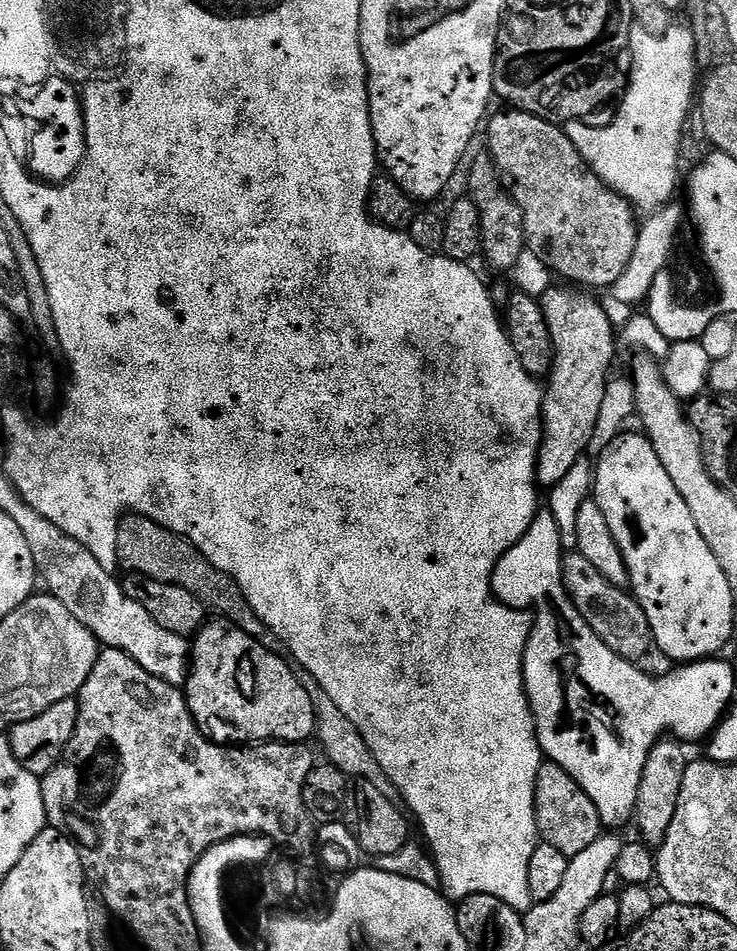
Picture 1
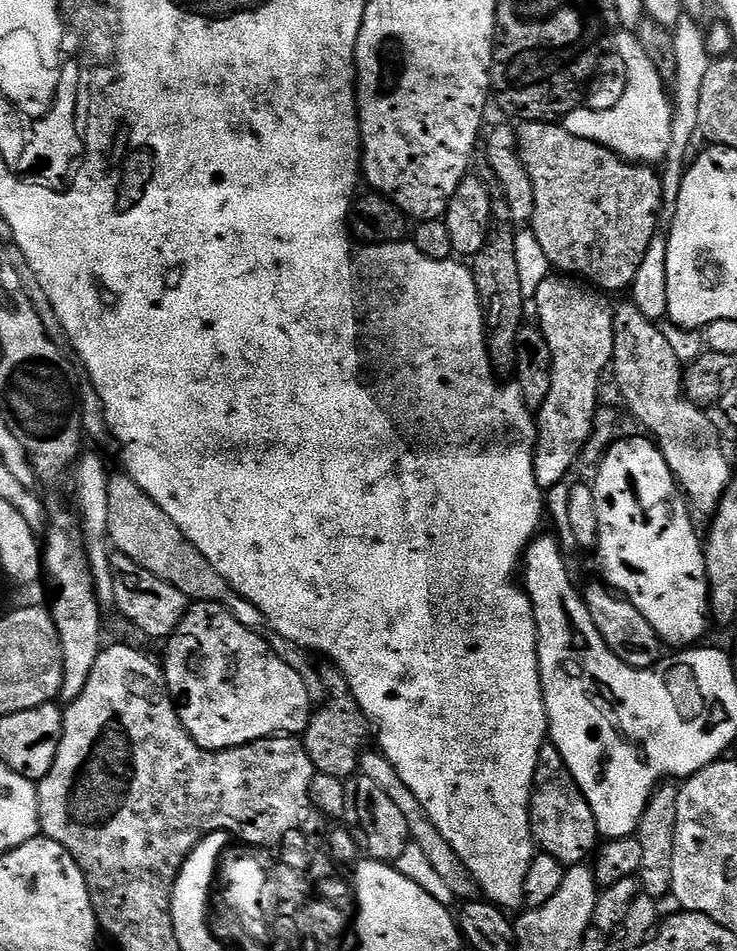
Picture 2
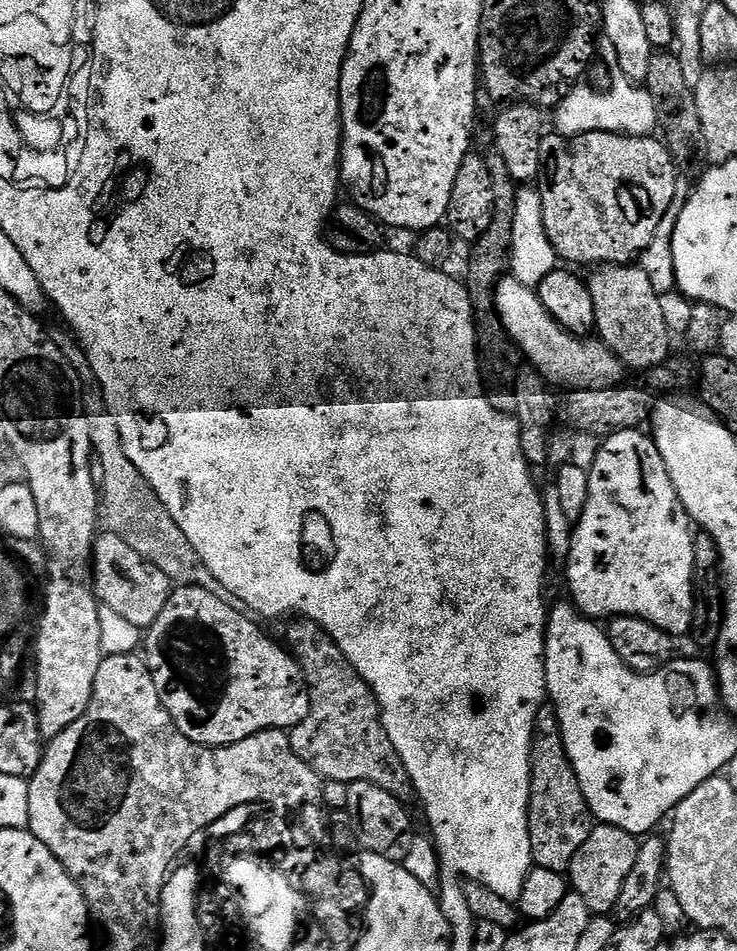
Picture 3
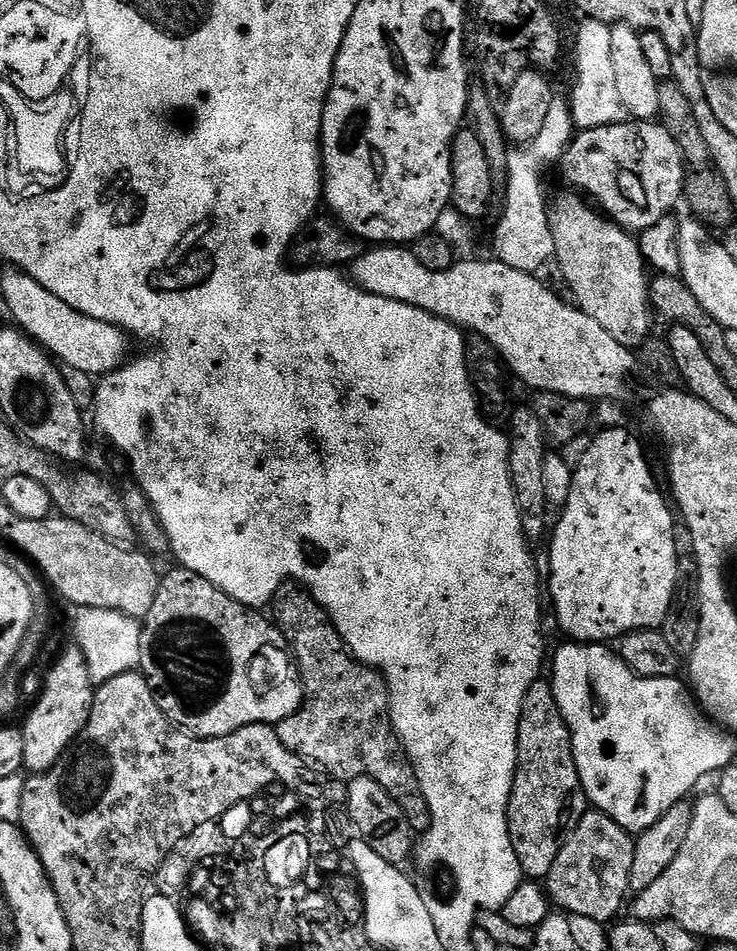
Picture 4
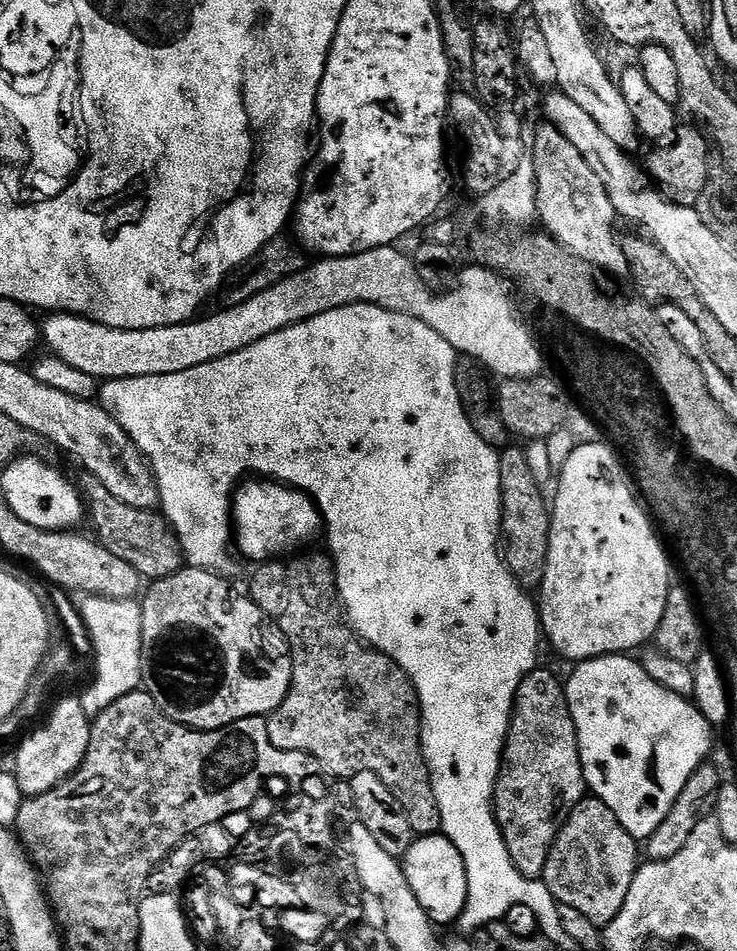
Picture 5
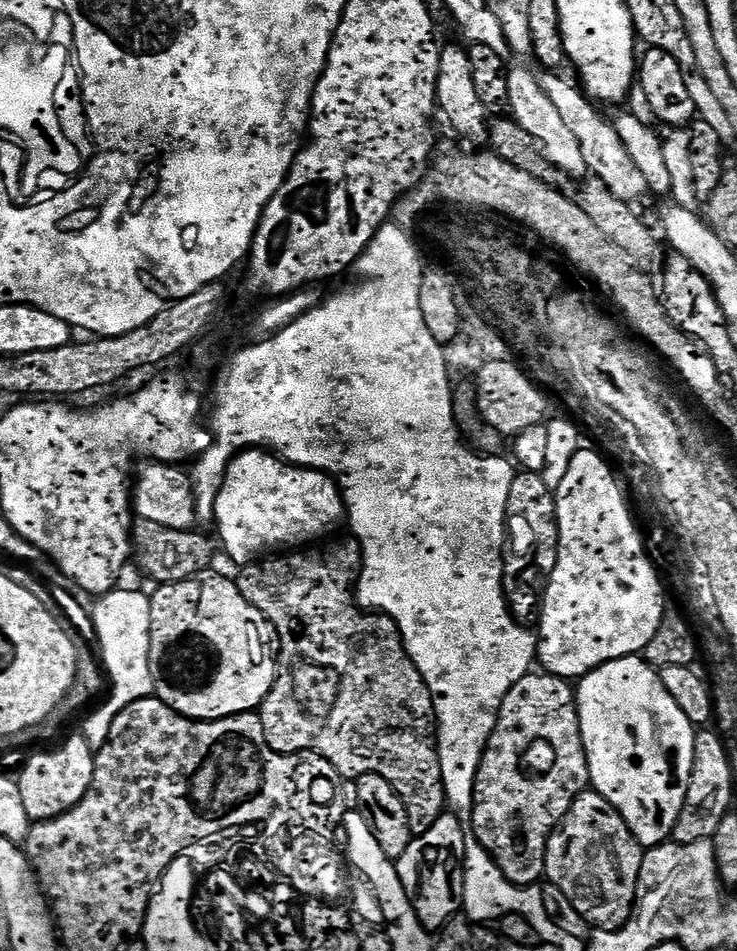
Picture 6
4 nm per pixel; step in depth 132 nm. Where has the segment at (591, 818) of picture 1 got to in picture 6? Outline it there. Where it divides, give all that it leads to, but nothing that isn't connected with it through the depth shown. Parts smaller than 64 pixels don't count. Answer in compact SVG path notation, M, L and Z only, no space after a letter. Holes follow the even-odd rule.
M536 675L523 676L500 702L496 725L488 735L488 745L478 766L470 813L471 835L488 851L506 879L521 886L541 883L548 839L566 810L570 810L574 798L578 798L590 784L573 685L561 676Z

